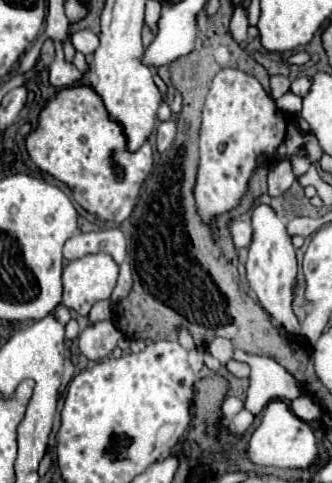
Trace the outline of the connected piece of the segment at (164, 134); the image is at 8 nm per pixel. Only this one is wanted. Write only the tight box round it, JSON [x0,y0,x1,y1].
[157,120,175,152]

